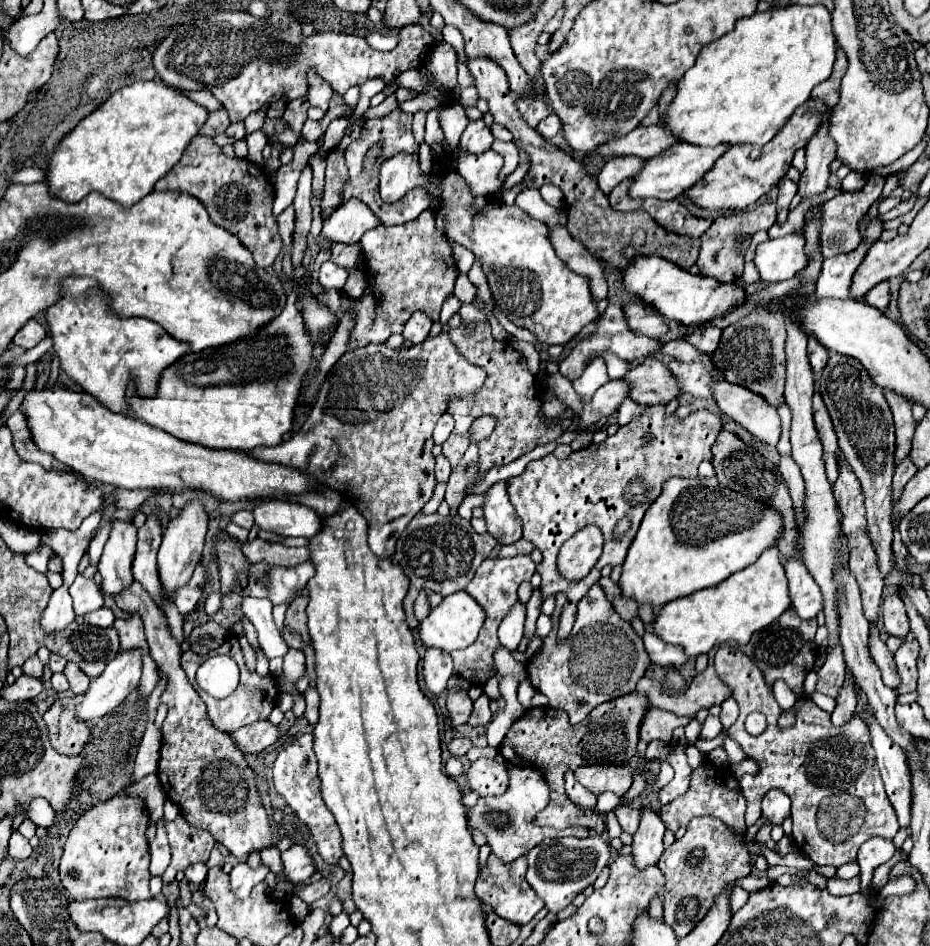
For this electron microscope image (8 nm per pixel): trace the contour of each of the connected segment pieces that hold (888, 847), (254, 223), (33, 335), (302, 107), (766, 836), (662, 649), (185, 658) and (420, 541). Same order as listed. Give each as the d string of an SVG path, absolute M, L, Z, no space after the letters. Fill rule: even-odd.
M871 838L867 840L861 848L859 848L859 856L857 862L860 867L860 892L863 895L869 895L873 890L872 878L873 870L881 864L885 864L887 860L891 860L891 856L895 854L895 846L891 840L879 840L879 838Z
M195 136L185 148L181 160L155 182L155 190L179 190L195 196L207 208L211 220L235 234L241 244L251 250L259 268L269 268L281 252L281 236L273 216L275 190L267 180L267 170L247 158L231 158L207 136Z
M27 320L27 324L13 336L13 344L29 350L37 346L45 336L47 336L47 330L43 324L39 324L37 320Z
M307 97L291 101L285 109L283 120L297 133L301 133L308 115L309 101Z
M766 824L756 834L755 840L766 844L770 849L775 850L776 843L771 839L770 832L772 829L771 824Z
M649 630L643 636L643 644L653 664L679 667L688 660L681 646L663 644L663 641Z
M187 650L187 652L181 656L181 668L185 670L185 674L187 674L187 678L189 678L191 684L195 682L195 670L199 668L201 660L203 660L203 658L201 658L199 654L195 654L193 650Z
M419 510L411 520L411 524L407 524L403 534L399 536L397 548L393 554L393 560L403 566L407 578L411 580L409 592L403 602L409 628L419 626L419 622L413 622L413 602L423 588L433 590L441 596L449 596L459 590L465 590L467 584L471 582L471 576L475 576L475 570L479 568L479 564L491 556L497 544L499 542L495 536L491 536L489 532L477 534L471 522L463 520L459 514L439 516L437 512L423 514Z

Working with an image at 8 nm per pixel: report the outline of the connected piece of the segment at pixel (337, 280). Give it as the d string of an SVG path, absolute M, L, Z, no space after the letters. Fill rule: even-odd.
M327 260L319 270L319 284L323 288L339 288L339 290L343 290L343 286L347 282L347 276L349 276L347 268L337 266L331 260Z

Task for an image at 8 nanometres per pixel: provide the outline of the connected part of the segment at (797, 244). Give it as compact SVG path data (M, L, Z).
M789 234L777 240L767 240L757 246L755 266L765 282L783 282L793 278L809 264L805 254L805 236Z

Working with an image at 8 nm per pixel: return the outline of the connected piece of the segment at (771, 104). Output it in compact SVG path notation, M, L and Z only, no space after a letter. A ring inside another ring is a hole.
M793 4L787 8L771 8L769 12L755 12L749 18L737 20L733 32L707 44L699 52L695 66L677 82L677 94L663 112L663 126L679 142L699 146L751 144L761 148L783 128L795 108L809 100L811 90L831 76L833 62L835 36L831 30L831 14L827 14L823 6Z

